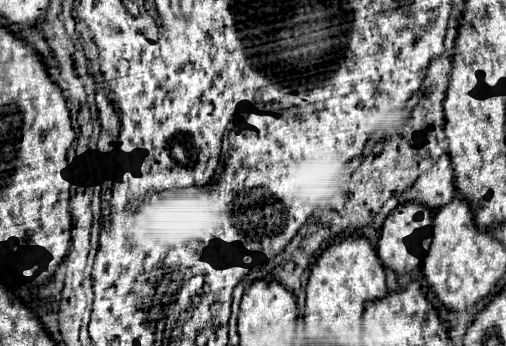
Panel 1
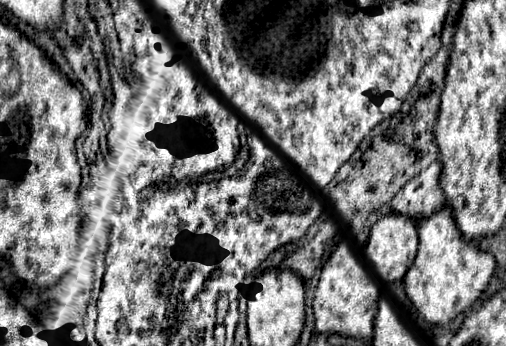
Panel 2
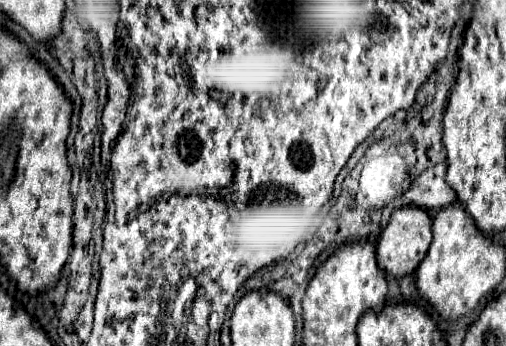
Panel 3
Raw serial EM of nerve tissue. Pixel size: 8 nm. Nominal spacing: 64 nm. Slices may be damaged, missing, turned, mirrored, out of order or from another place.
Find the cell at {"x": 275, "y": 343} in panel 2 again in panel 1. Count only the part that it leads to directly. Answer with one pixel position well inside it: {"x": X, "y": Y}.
{"x": 266, "y": 320}

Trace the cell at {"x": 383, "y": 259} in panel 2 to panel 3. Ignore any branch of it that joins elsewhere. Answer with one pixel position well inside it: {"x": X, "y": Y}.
{"x": 406, "y": 241}

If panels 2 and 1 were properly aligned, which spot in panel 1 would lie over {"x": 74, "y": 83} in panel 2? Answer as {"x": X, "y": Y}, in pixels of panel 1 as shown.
{"x": 63, "y": 85}

